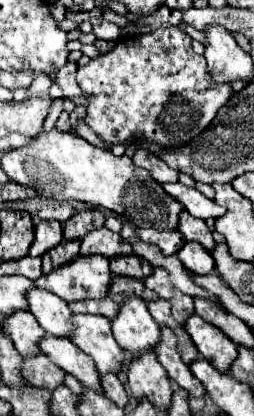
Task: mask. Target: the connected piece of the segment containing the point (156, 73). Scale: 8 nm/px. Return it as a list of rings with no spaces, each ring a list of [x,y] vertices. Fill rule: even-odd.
[[[164,28],[150,34],[124,38],[116,44],[112,52],[100,54],[86,66],[80,66],[76,72],[76,80],[84,90],[84,94],[88,94],[90,98],[84,122],[100,138],[104,138],[108,146],[112,144],[130,146],[130,140],[134,138],[154,142],[164,148],[184,146],[212,122],[216,112],[232,96],[230,84],[214,84],[210,80],[204,56],[198,56],[192,50],[192,38],[180,28]]]

